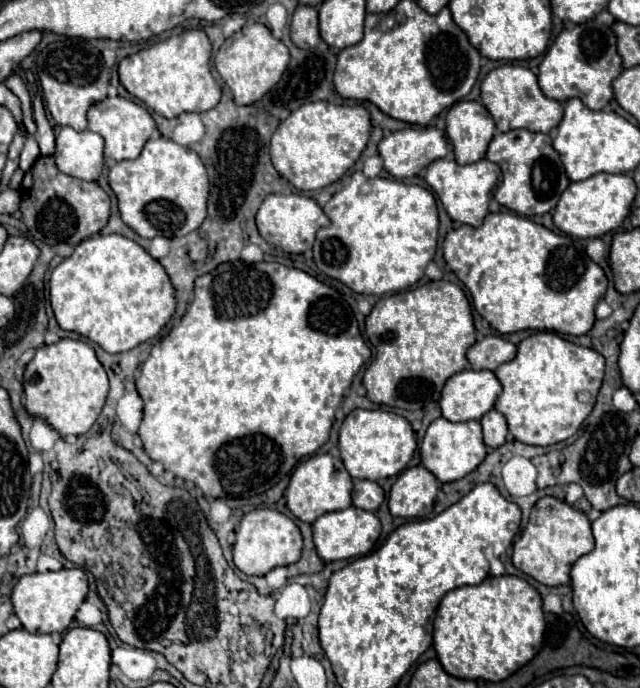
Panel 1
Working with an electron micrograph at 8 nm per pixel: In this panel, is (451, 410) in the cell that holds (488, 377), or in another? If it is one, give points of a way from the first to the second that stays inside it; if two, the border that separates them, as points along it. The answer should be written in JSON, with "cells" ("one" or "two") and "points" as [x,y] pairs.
{"cells":"one","points":[[450,400]]}

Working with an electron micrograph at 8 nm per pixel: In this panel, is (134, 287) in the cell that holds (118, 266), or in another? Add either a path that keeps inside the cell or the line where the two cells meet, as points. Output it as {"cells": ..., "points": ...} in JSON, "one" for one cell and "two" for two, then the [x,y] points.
{"cells":"one","points":[[126,275]]}

